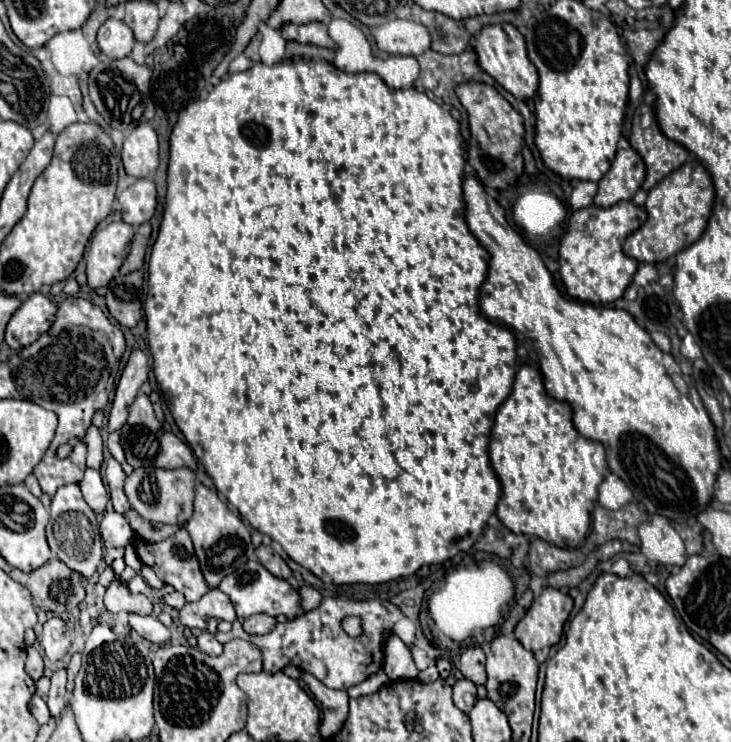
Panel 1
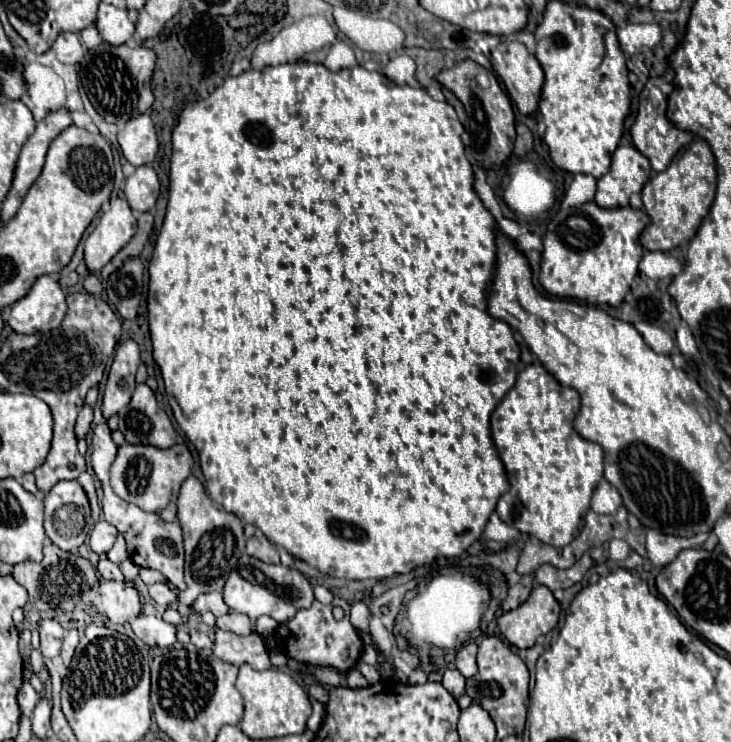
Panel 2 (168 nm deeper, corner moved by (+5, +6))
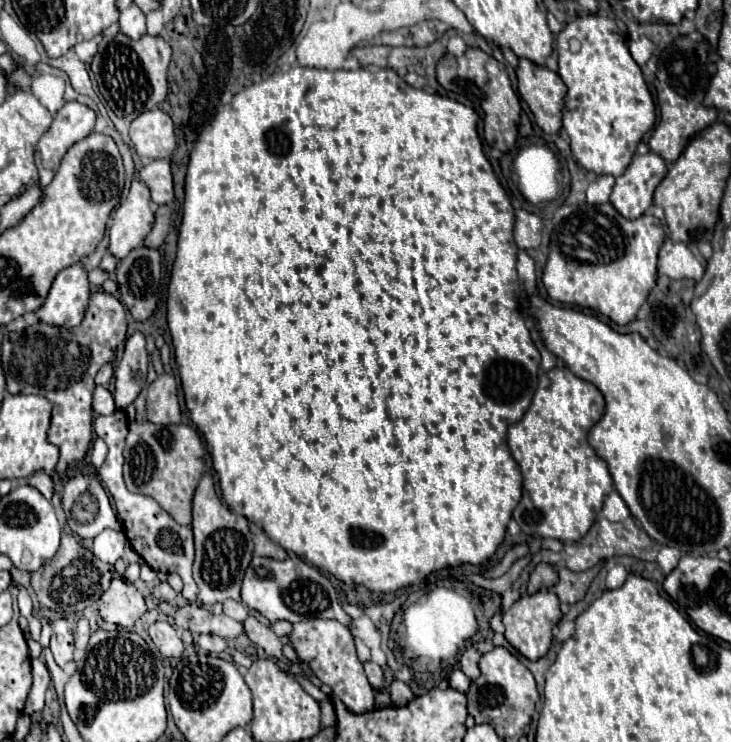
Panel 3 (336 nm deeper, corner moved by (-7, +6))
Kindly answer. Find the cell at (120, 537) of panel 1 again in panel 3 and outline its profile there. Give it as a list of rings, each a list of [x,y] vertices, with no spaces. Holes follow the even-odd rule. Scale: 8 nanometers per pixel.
[[[104,530],[104,532],[100,532],[100,534],[94,538],[92,552],[94,552],[94,556],[100,558],[102,562],[114,564],[118,558],[122,558],[124,544],[126,544],[126,538],[124,538],[122,532]]]

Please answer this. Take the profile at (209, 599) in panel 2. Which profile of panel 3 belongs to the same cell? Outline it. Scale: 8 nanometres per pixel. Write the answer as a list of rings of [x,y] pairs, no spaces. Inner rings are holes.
[[[226,600],[224,602],[224,614],[234,618],[234,620],[238,620],[238,622],[246,620],[246,608],[240,602],[236,602],[236,600]]]

